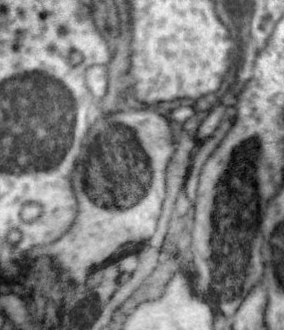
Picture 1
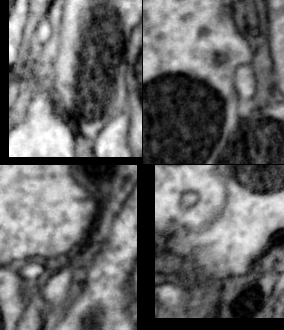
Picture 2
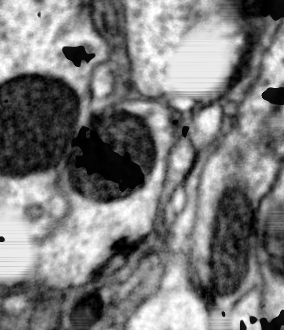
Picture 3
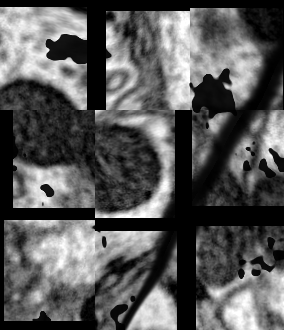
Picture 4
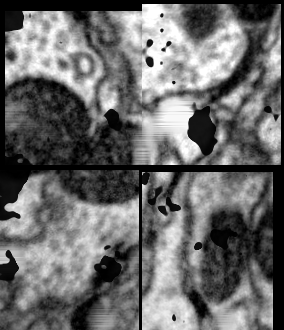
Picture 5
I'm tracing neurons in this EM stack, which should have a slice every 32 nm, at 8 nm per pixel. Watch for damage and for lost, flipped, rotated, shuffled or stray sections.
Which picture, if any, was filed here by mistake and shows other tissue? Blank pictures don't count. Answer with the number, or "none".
none

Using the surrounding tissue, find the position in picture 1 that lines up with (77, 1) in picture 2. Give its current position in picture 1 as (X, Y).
(214, 175)

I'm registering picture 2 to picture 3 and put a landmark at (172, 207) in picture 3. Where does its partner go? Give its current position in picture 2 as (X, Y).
(37, 38)

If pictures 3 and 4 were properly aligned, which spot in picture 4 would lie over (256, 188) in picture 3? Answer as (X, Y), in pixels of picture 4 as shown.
(237, 163)

